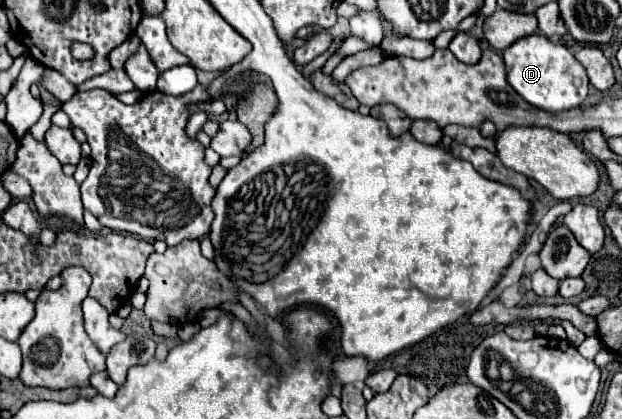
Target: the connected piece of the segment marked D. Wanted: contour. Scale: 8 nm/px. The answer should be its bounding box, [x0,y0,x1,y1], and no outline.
[503,35,587,113]

